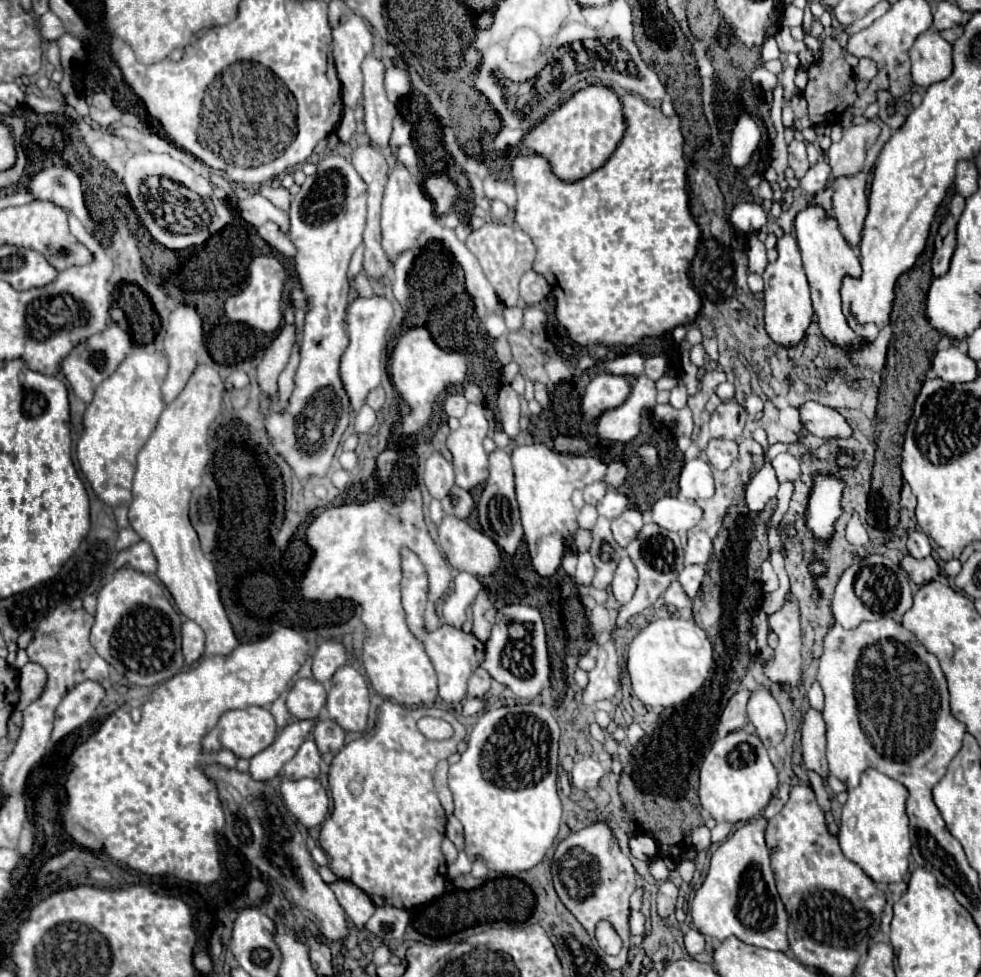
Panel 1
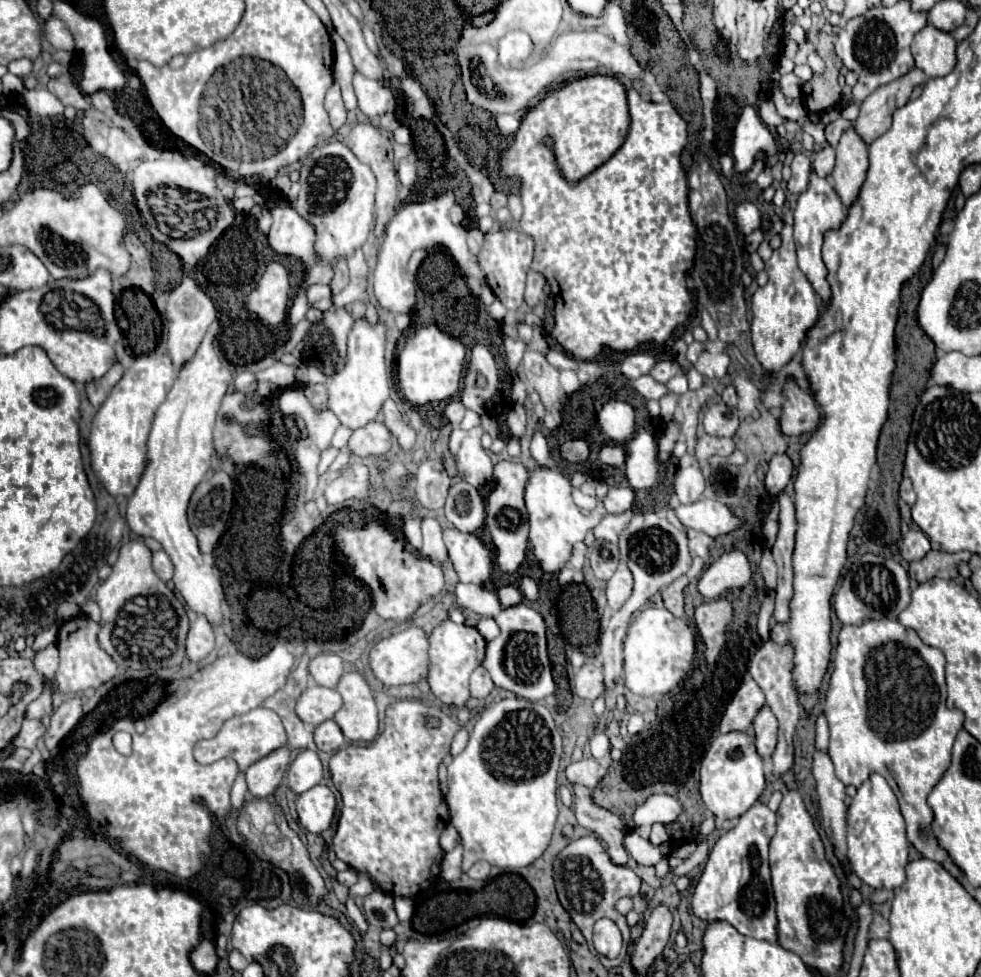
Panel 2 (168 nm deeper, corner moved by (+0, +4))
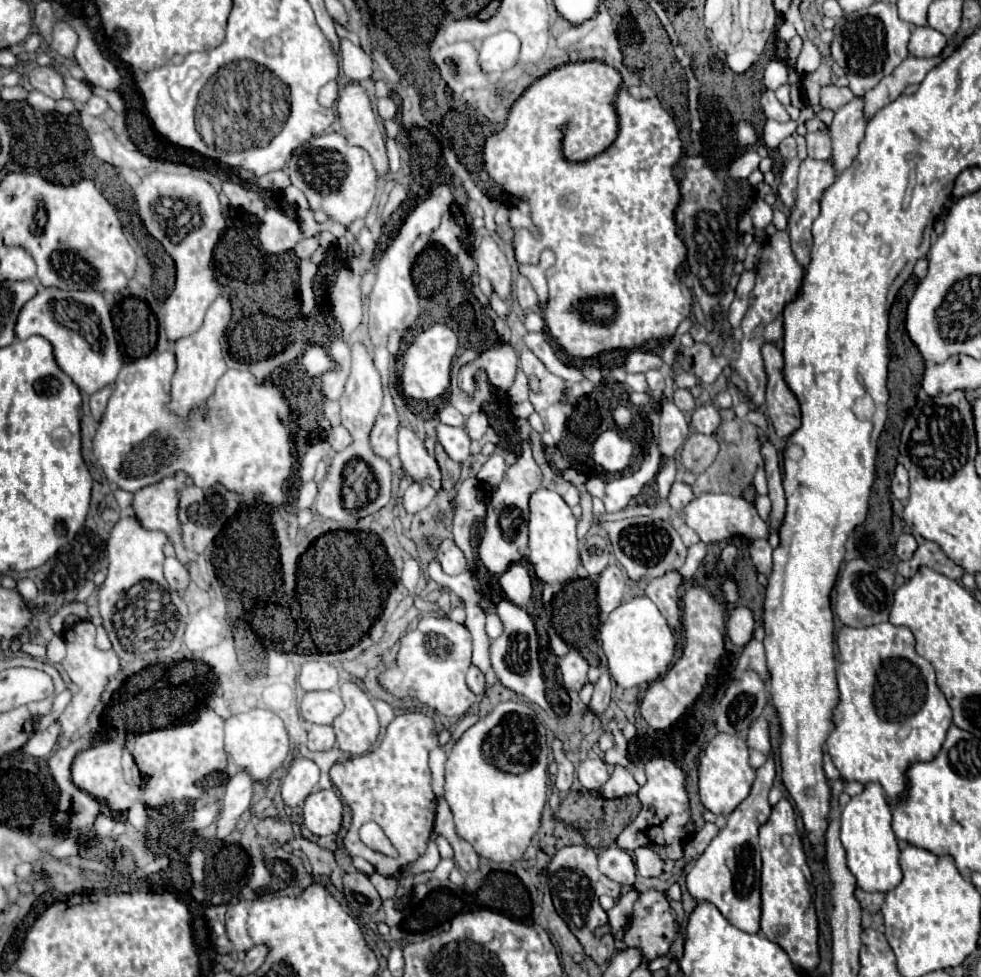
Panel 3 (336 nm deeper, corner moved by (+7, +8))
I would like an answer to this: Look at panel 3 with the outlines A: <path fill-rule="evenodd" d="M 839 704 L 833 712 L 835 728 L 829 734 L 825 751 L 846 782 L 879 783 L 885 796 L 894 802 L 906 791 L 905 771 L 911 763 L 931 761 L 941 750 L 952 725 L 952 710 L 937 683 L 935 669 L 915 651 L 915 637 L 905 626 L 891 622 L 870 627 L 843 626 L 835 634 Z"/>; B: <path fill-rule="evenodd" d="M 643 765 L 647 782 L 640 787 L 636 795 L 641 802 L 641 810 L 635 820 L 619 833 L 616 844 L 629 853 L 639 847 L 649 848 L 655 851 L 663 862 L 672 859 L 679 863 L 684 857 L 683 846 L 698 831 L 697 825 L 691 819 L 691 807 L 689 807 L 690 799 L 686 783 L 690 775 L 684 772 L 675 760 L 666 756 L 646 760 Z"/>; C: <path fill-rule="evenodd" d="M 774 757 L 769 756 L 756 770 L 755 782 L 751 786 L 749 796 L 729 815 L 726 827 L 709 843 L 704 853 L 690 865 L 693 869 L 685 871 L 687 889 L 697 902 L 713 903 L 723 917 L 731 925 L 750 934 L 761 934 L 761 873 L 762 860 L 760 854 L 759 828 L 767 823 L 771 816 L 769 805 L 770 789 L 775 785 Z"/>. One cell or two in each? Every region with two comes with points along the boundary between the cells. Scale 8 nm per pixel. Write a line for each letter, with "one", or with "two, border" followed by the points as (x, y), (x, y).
A: one
B: one
C: one

